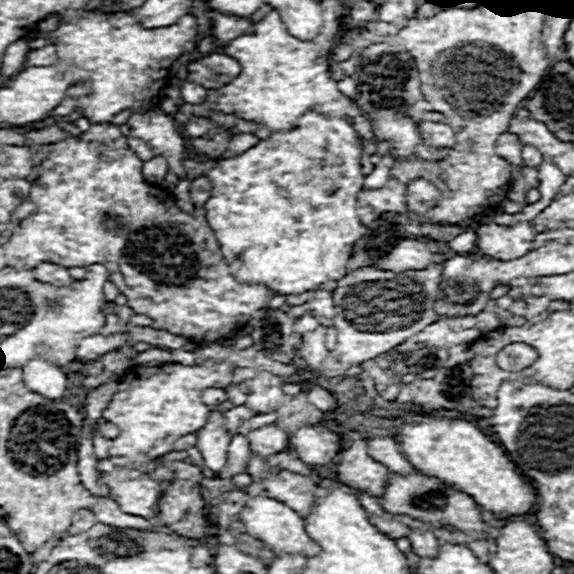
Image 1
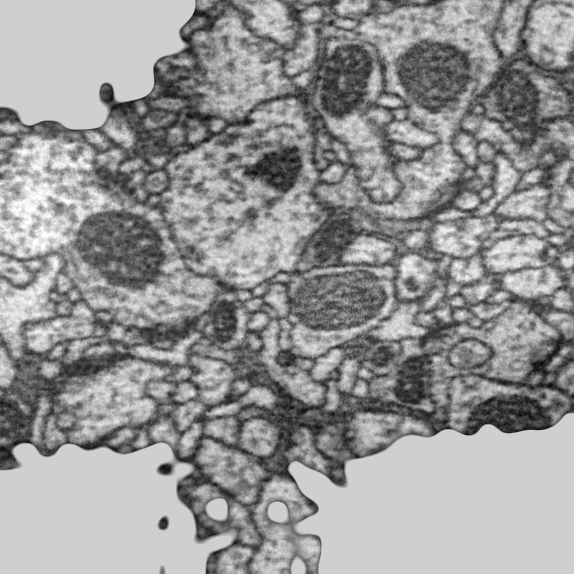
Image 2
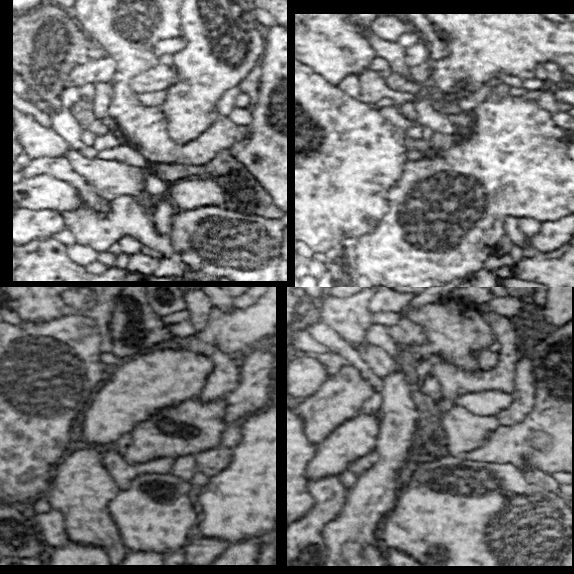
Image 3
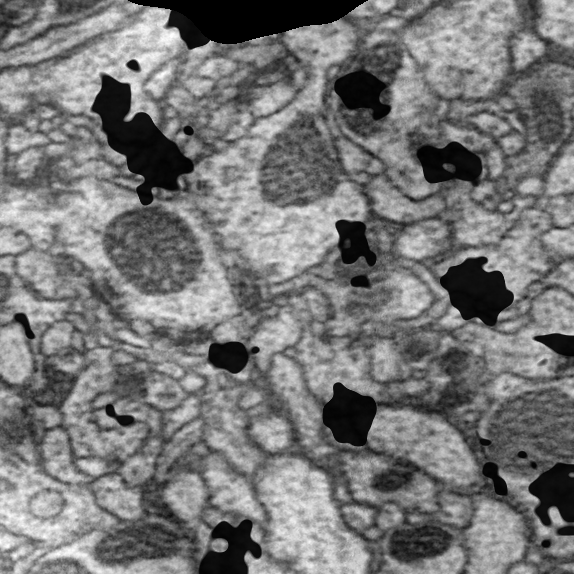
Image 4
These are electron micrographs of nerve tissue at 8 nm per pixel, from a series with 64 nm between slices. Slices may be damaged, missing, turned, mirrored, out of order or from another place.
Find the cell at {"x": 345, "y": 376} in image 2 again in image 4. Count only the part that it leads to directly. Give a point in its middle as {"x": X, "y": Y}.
{"x": 387, "y": 365}

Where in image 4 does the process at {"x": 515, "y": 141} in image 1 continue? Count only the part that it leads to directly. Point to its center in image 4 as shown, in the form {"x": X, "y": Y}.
{"x": 496, "y": 159}

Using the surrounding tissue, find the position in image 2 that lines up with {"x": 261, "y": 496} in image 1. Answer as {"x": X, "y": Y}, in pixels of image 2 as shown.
{"x": 210, "y": 490}

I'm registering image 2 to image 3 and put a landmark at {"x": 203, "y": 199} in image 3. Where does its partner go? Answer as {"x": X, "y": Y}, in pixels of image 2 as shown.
{"x": 370, "y": 255}

